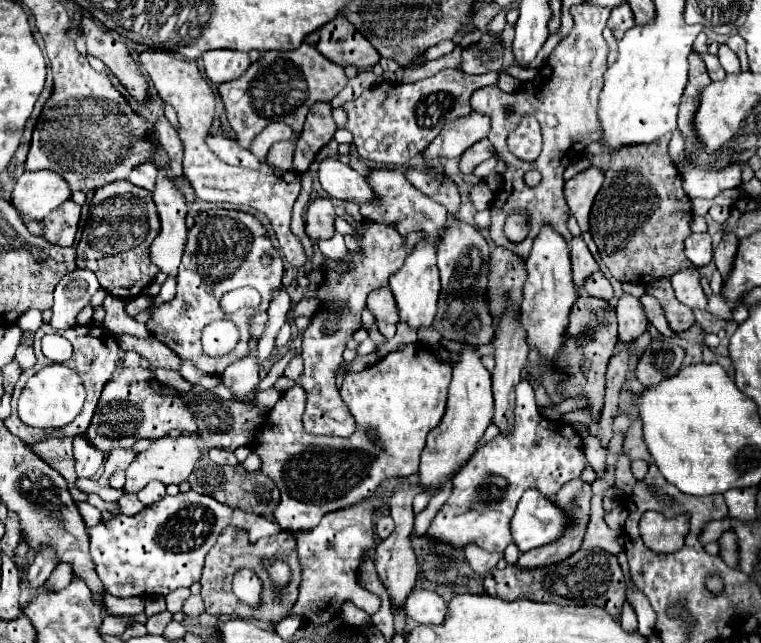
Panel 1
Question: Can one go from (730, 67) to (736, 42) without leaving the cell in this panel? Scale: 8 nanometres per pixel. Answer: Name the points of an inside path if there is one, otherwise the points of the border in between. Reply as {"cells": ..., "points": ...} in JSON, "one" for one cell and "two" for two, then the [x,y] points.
{"cells":"two","points":[[724,40],[726,44],[739,56],[742,71]]}

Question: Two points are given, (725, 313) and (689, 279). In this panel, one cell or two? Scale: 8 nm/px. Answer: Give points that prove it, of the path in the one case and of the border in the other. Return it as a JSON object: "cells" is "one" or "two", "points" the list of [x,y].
{"cells":"two","points":[[701,279],[701,285],[703,286],[706,296],[709,299],[709,304],[707,305],[706,309]]}

